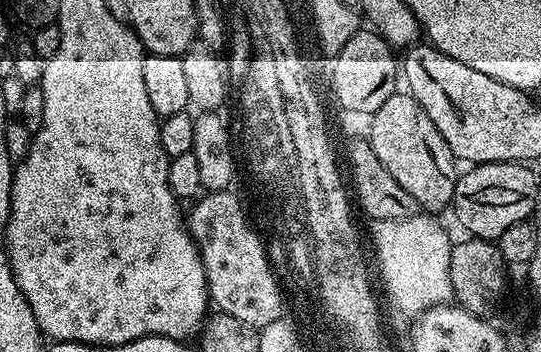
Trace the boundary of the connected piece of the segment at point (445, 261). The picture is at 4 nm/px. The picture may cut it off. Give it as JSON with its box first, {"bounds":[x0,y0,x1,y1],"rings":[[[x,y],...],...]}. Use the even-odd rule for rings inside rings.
{"bounds":[372,214,454,317],"rings":[[[422,214],[406,220],[378,220],[372,225],[373,244],[377,247],[375,264],[385,269],[393,301],[405,312],[414,313],[417,317],[454,299],[451,284],[453,244],[444,226],[437,220],[440,219]]]}

